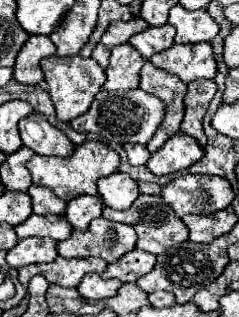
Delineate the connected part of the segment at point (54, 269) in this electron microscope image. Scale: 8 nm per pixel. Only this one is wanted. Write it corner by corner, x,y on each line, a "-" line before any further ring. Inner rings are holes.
56,258
52,264
30,264
18,270
18,280
22,286
28,286
30,278
42,274
50,284
58,284
64,288
78,286
84,274
96,272
102,274
106,270
106,262
98,258

